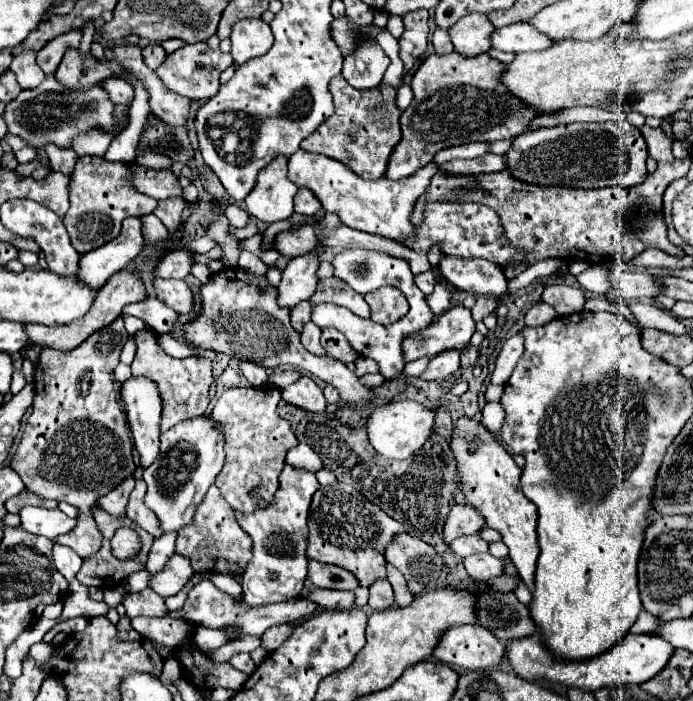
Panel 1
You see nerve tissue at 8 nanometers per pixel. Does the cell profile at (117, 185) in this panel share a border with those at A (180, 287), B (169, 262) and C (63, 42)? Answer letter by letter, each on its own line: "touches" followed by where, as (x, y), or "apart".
A: apart
B: apart
C: apart

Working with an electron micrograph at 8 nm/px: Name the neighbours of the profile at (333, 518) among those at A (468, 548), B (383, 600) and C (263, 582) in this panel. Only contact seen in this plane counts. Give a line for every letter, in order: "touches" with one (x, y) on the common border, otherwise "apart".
A: apart
B: touches (377, 579)
C: touches (307, 536)

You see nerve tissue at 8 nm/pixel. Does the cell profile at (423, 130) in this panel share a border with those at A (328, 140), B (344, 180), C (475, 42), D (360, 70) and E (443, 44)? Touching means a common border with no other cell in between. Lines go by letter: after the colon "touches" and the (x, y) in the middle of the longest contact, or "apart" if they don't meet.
A: touches (395, 145)
B: touches (408, 176)
C: touches (469, 55)
D: apart
E: touches (444, 53)

